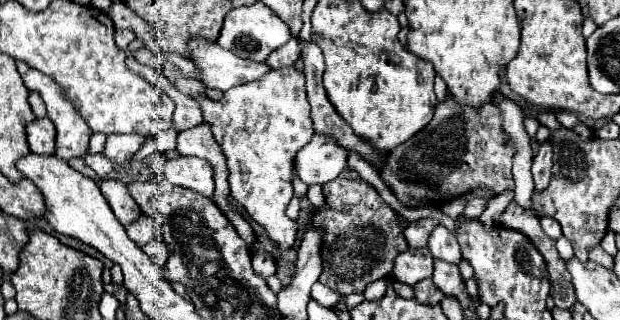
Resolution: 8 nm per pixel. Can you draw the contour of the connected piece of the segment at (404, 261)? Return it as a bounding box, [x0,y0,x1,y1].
[393,247,433,285]

